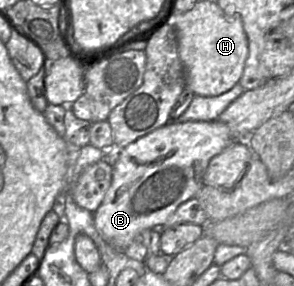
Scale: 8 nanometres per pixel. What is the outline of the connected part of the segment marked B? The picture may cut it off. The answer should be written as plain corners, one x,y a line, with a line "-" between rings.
216,120
210,122
169,122
129,144
122,149
113,166
111,185
101,205
94,212
96,229
110,246
121,252
125,252
140,237
143,230
162,229
179,205
195,197
203,187
203,176
210,160
220,154
233,141
228,126

